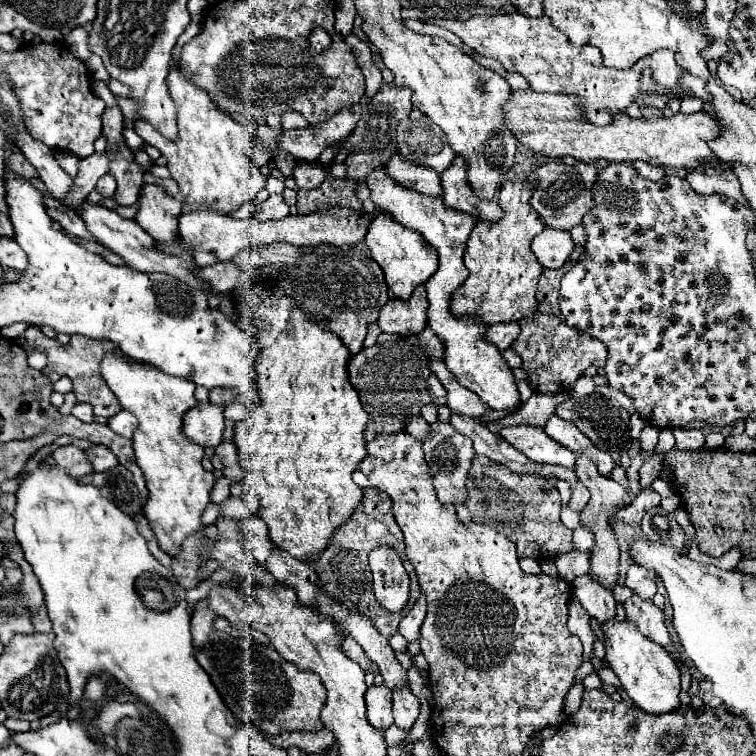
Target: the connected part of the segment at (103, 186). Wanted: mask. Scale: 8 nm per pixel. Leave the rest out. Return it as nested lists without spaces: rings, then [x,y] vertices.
[[[110,173],[102,175],[102,177],[98,179],[98,183],[96,183],[96,189],[98,189],[102,195],[112,197],[112,195],[114,195],[114,189],[116,189],[116,181],[114,181],[114,177],[112,177]]]

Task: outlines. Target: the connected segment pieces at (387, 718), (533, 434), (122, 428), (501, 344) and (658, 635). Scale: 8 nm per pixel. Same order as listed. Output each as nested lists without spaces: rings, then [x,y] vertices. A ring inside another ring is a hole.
[[[372,685],[366,689],[364,697],[370,725],[388,729],[392,725],[392,691],[386,685]]]
[[[516,425],[502,429],[500,435],[534,462],[563,467],[574,467],[576,463],[576,455],[554,439],[550,439],[540,427]]]
[[[120,411],[114,417],[110,417],[108,425],[110,425],[110,429],[114,429],[114,433],[128,437],[128,413],[126,411]]]
[[[508,321],[508,323],[494,323],[488,327],[488,341],[492,341],[494,345],[498,345],[500,351],[508,349],[512,345],[512,341],[518,337],[520,333],[520,325],[516,321]]]
[[[632,595],[626,603],[624,603],[624,611],[626,617],[630,617],[630,621],[634,621],[638,625],[638,629],[652,641],[656,641],[658,645],[662,645],[674,659],[682,661],[682,655],[672,649],[672,641],[670,635],[666,631],[664,625],[664,613],[660,607],[656,607],[652,601],[642,599],[640,595]]]

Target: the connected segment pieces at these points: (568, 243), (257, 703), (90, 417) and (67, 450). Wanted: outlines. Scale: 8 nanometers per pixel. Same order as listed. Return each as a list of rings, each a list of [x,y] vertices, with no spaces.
[[[546,229],[532,239],[532,251],[546,269],[560,269],[564,261],[572,255],[572,247],[574,241],[570,231]]]
[[[212,631],[206,647],[196,649],[196,661],[210,675],[236,719],[254,723],[268,735],[282,731],[318,731],[324,727],[320,711],[326,691],[320,677],[284,661],[272,647],[264,647],[250,637],[228,637],[226,633]]]
[[[78,403],[74,409],[72,409],[72,415],[86,421],[86,423],[92,423],[94,421],[94,413],[92,413],[92,407],[88,403]]]
[[[74,445],[58,447],[58,449],[52,453],[52,461],[54,461],[56,465],[60,465],[64,471],[74,473],[76,479],[94,473],[92,463],[88,461],[88,453],[82,451],[80,447],[74,447]]]

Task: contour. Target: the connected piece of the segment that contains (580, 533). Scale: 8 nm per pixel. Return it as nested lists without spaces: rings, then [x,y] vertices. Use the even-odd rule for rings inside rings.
[[[578,527],[574,531],[574,549],[578,551],[590,551],[590,547],[594,547],[594,533],[588,527]]]

